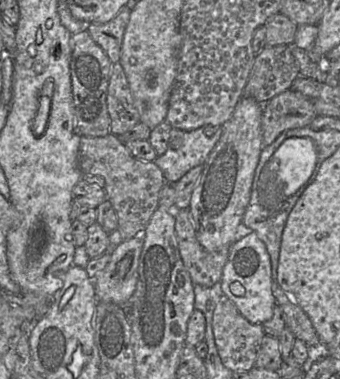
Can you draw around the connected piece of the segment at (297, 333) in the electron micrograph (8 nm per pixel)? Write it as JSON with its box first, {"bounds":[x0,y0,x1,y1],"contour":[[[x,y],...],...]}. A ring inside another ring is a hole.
{"bounds":[272,274,320,348],"contour":[[[277,274],[274,276],[272,292],[284,313],[285,326],[291,330],[295,338],[303,341],[307,348],[320,347],[320,340],[309,317],[296,300],[279,286]]]}

